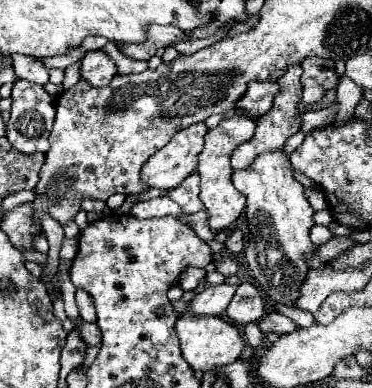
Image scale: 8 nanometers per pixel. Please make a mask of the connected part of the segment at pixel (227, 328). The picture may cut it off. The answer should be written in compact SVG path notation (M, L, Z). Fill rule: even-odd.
M181 316L175 324L175 332L179 338L179 348L183 358L191 364L193 370L201 370L207 372L213 366L221 366L221 364L229 364L233 360L239 358L243 346L245 346L245 338L241 334L241 328L221 316Z

